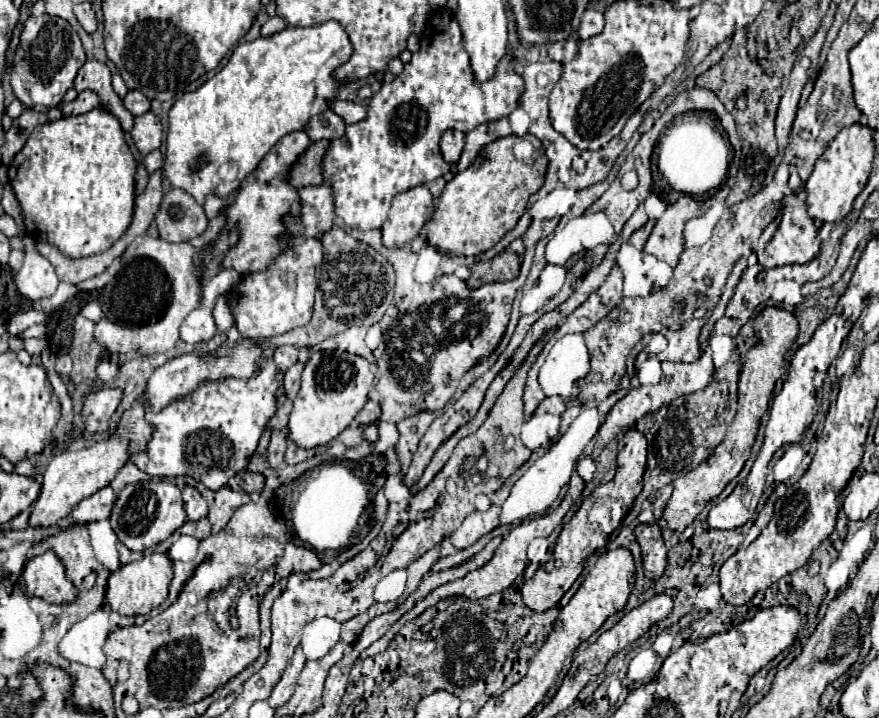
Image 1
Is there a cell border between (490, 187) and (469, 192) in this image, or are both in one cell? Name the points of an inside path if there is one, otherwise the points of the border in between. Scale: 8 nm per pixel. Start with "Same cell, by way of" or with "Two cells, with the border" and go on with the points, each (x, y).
Same cell, by way of (480, 194)

